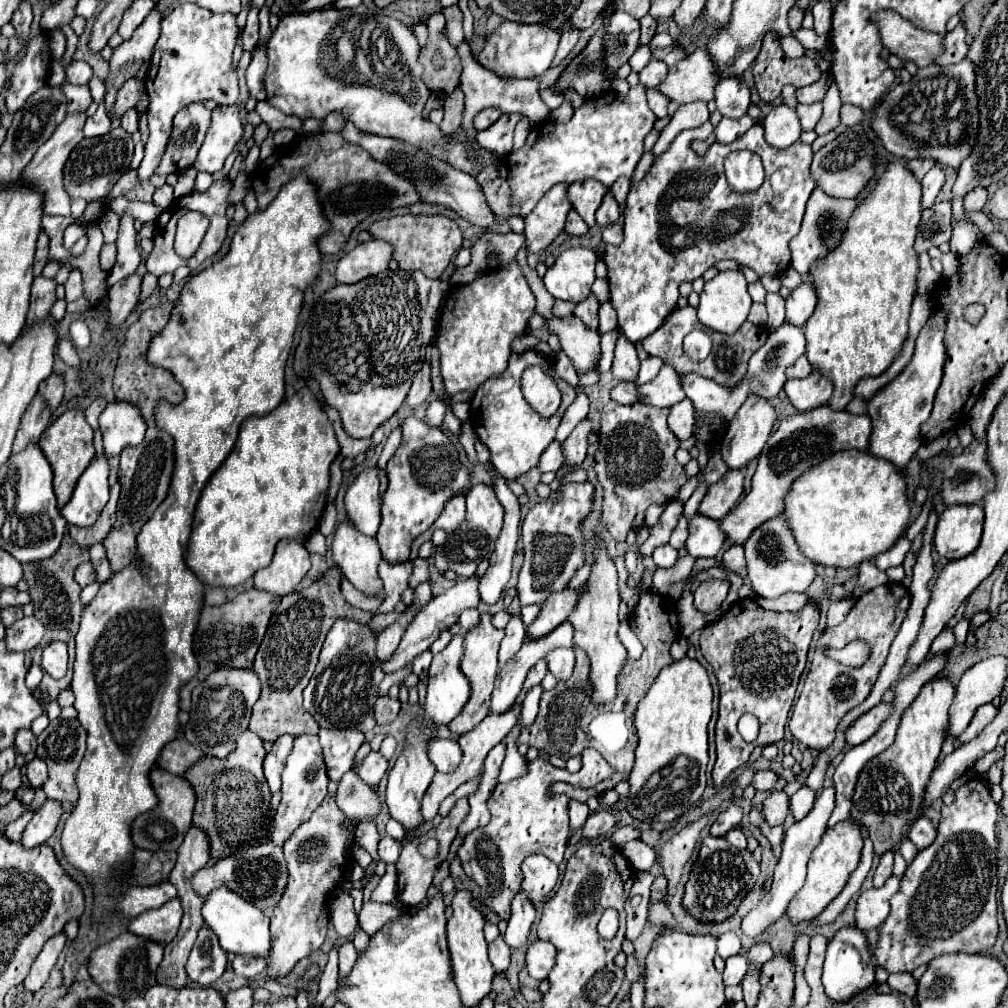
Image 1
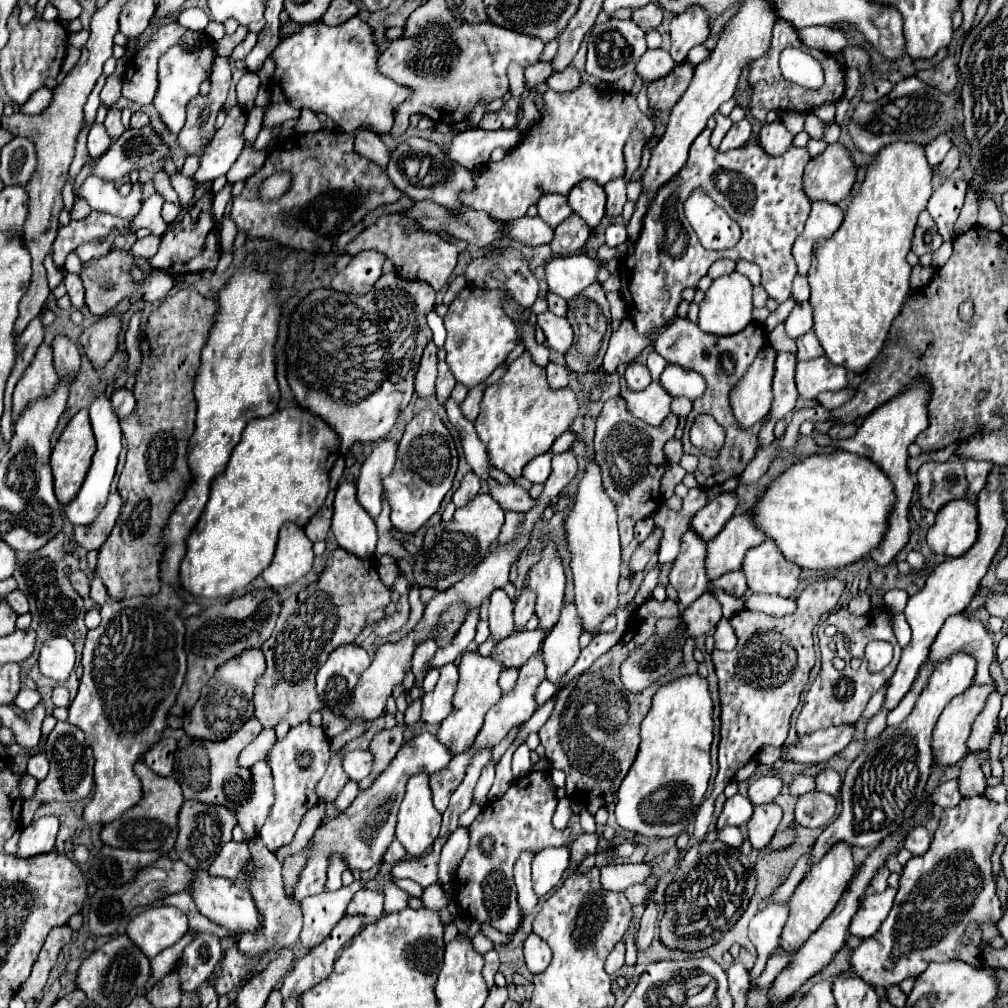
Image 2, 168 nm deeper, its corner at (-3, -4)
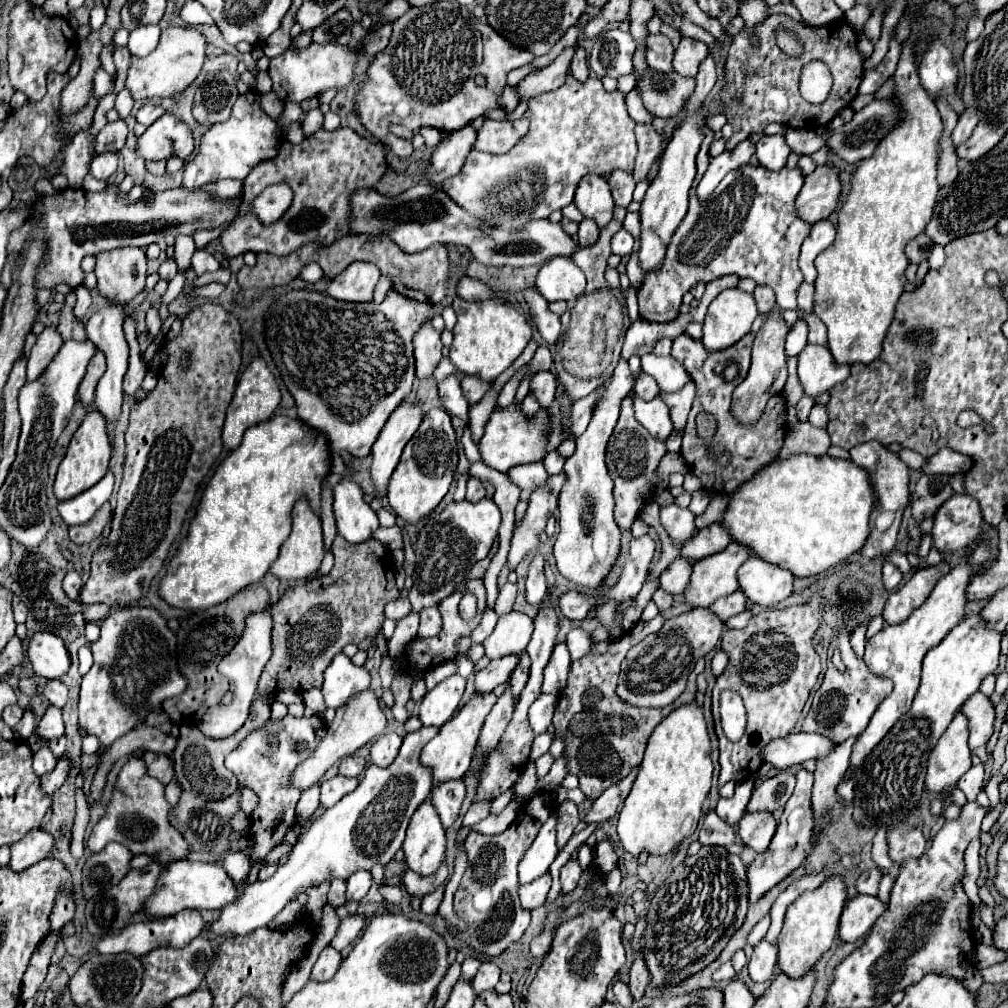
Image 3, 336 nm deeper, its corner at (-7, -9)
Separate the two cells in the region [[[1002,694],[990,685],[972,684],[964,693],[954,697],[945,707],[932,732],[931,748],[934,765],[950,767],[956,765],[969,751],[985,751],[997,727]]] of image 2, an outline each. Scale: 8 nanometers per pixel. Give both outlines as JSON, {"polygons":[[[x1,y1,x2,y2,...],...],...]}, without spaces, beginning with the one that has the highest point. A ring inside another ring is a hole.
{"polygons":[[[972,684,964,693,954,697,949,705,945,707,932,732,931,748,934,756,934,765,946,768,956,765,964,755,969,753,967,739,971,731,971,725,976,720,976,716,981,709,984,709,988,696,995,689,996,687,990,685]],[[999,690,988,696,988,700,976,716,976,720,971,725,971,731,967,739,967,747,969,751,981,750,985,751,989,747,989,743,997,727,1000,706,1002,705,1002,694]]]}

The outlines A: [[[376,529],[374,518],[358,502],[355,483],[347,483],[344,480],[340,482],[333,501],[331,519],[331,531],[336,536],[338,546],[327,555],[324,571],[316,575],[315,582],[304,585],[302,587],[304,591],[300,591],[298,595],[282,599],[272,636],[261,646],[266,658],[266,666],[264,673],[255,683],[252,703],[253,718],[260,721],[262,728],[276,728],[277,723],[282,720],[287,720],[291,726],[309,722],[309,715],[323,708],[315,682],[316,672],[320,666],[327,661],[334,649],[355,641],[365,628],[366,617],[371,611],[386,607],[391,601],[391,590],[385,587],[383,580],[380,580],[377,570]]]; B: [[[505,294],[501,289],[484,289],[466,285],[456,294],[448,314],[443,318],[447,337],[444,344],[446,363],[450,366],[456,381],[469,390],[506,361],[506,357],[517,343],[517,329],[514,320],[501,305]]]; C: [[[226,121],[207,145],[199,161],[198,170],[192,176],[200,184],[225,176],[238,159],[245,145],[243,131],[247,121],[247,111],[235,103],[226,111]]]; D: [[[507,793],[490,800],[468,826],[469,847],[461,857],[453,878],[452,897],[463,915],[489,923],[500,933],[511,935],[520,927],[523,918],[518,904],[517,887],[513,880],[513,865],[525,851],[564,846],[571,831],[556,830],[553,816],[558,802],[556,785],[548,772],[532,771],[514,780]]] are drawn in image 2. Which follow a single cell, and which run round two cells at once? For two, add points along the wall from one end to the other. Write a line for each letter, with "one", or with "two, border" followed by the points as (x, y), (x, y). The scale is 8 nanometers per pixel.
A: two, border (338, 546), (346, 548), (358, 556), (372, 557), (374, 559)
B: one
C: one
D: one

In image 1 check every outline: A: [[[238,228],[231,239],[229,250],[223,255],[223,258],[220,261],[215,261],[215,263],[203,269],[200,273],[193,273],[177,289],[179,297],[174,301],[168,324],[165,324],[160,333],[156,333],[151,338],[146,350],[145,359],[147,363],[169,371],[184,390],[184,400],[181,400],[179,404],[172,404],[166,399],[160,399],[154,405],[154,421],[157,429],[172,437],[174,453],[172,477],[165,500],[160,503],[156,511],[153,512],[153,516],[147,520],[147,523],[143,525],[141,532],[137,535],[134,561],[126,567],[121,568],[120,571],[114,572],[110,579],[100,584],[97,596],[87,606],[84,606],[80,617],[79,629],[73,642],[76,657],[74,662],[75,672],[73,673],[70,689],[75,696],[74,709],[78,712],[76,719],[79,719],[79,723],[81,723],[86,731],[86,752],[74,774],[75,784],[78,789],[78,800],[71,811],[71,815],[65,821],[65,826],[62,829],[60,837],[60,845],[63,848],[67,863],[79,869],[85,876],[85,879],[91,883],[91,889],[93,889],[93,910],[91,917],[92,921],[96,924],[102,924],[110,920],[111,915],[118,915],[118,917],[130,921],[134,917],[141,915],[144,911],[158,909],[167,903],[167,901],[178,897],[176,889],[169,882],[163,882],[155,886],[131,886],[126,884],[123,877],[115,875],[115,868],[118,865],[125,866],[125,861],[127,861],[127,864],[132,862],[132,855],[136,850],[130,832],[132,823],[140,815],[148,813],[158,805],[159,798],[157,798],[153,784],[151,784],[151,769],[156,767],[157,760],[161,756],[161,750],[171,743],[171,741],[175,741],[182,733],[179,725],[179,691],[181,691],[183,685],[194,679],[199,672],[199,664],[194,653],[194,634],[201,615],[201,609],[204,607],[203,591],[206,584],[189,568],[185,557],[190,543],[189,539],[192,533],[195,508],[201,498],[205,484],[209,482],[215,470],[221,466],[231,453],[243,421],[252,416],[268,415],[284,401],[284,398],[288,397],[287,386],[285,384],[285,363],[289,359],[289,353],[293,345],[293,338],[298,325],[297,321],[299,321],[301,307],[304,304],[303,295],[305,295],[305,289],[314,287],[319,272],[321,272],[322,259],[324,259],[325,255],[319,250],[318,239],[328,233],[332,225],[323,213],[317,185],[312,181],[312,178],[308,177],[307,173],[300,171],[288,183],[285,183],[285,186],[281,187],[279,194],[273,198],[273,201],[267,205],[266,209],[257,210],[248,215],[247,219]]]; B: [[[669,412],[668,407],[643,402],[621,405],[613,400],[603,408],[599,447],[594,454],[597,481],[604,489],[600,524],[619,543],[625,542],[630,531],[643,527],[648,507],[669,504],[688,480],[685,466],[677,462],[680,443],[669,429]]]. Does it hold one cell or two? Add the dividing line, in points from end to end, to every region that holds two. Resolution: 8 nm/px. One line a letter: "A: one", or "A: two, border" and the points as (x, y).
A: one
B: one

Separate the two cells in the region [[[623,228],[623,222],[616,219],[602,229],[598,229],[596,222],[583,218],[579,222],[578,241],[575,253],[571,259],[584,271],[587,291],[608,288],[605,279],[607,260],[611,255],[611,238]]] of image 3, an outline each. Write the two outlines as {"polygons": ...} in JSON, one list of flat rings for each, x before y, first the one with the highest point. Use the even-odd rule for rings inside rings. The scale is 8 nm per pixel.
{"polygons":[[[583,218,582,221,579,222,577,245,579,247,588,247,594,245,598,240,599,233,600,229,598,229,596,222]],[[616,219,600,229,598,240,588,247,576,247,571,259,584,271,587,291,608,288,605,279,607,260,611,255,611,238,623,228,623,222]]]}

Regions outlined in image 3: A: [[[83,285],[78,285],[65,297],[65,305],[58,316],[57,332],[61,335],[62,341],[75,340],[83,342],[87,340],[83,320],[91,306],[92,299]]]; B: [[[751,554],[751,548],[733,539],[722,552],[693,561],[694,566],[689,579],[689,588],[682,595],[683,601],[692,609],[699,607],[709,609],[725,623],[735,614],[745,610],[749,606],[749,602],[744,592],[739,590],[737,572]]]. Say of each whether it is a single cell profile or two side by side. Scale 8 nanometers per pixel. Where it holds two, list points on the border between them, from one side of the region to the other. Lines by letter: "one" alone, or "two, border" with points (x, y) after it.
A: two, border (74, 290), (75, 302), (72, 312), (77, 318), (82, 320)
B: two, border (738, 589), (718, 597), (709, 608)

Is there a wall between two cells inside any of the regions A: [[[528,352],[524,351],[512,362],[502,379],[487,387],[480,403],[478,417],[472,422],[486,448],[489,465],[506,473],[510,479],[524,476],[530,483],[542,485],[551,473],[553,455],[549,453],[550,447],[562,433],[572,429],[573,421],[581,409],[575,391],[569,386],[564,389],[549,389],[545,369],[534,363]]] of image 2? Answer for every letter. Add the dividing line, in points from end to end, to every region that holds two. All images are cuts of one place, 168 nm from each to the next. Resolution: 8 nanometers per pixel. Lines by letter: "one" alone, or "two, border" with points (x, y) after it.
A: two, border (548, 452), (536, 455), (522, 469), (521, 473), (523, 475)

